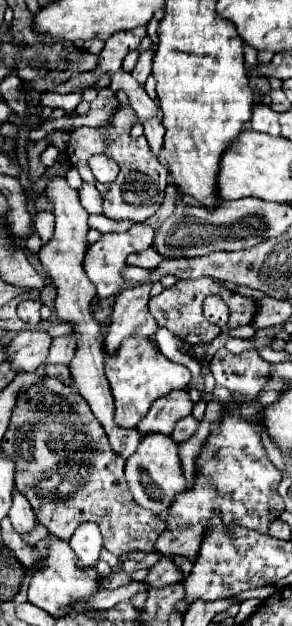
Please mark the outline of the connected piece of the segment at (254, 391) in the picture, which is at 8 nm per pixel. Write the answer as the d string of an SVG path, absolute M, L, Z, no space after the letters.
M221 348L213 356L209 368L217 384L249 398L257 396L269 378L269 362L265 362L257 350L233 354L227 348Z

